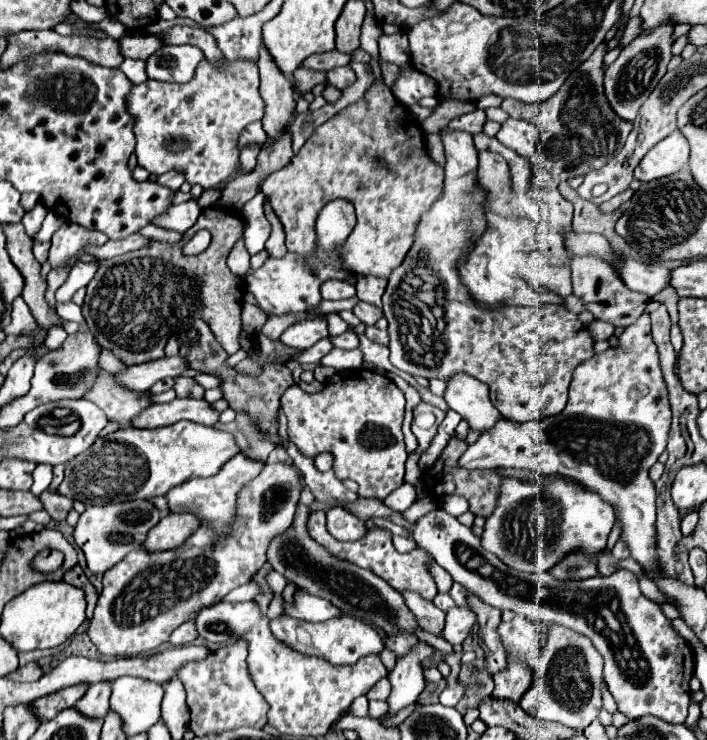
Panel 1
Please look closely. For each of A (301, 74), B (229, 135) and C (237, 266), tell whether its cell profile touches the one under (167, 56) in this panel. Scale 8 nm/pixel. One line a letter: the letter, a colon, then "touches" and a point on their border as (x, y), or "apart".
A: apart
B: touches (179, 82)
C: apart

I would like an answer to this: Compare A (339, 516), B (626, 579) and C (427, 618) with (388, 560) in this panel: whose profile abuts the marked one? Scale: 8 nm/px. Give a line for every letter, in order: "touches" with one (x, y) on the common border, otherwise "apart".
A: touches (336, 537)
B: touches (427, 551)
C: touches (418, 595)

